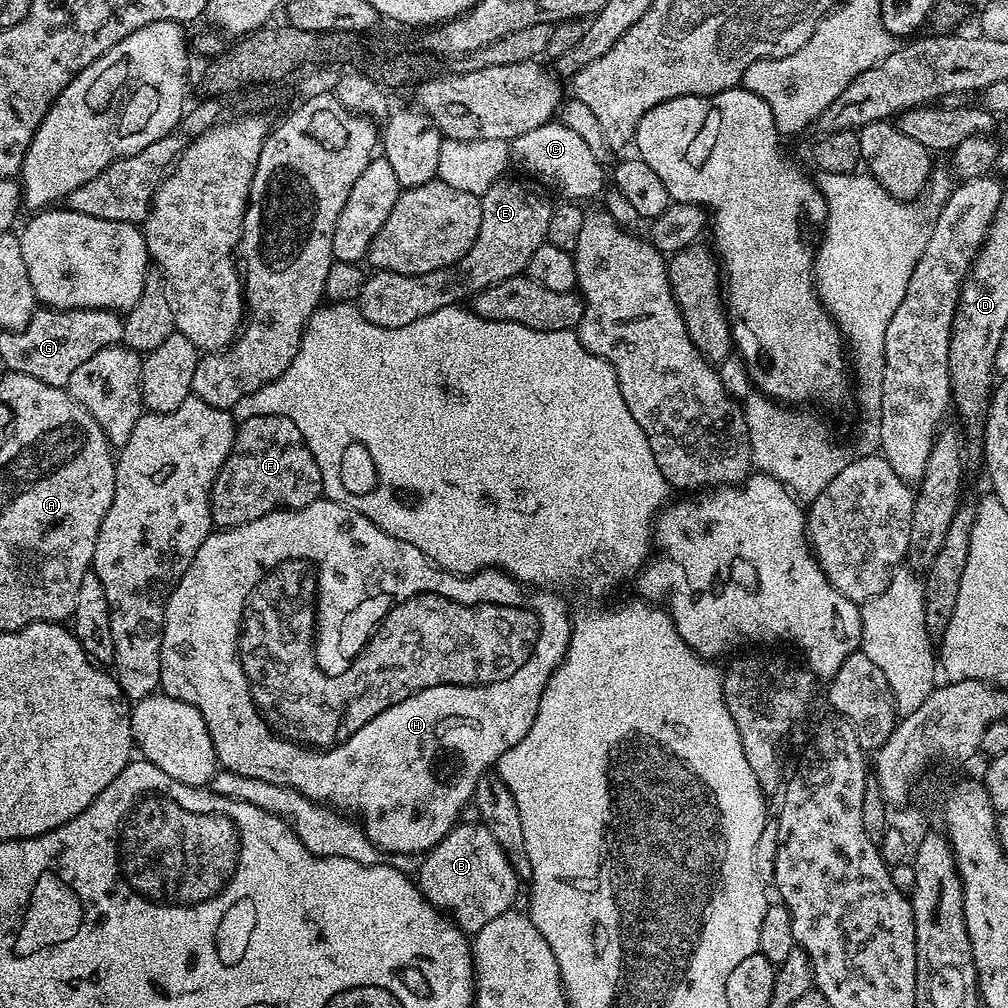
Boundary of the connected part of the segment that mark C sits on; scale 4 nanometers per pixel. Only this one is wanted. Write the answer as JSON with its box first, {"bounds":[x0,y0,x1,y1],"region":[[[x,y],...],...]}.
{"bounds":[510,122,605,202],"region":[[[549,122],[527,131],[526,134],[511,141],[510,156],[515,163],[517,160],[530,175],[553,184],[564,195],[561,197],[569,201],[584,202],[587,196],[599,197],[605,191],[605,165],[596,157],[594,150],[586,146],[586,141],[579,134],[574,134],[574,130],[570,130],[570,126],[565,124]]]}

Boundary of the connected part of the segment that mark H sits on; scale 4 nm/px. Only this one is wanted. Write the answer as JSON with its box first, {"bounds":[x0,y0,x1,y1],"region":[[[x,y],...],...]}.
{"bounds":[160,498,573,856],"region":[[[321,498],[310,502],[304,508],[280,508],[276,512],[266,514],[262,518],[254,518],[254,522],[246,522],[242,526],[233,528],[222,528],[209,532],[208,537],[198,546],[186,574],[182,574],[180,581],[176,583],[176,589],[170,594],[168,605],[164,611],[164,633],[162,634],[162,666],[160,667],[160,688],[162,692],[172,699],[180,699],[192,707],[196,707],[205,719],[206,729],[213,740],[213,748],[216,751],[216,759],[221,769],[236,774],[246,774],[246,778],[262,778],[262,782],[274,782],[304,793],[313,802],[330,802],[331,807],[337,810],[349,810],[351,815],[362,821],[362,827],[368,834],[370,843],[376,845],[377,849],[388,852],[401,852],[408,856],[411,852],[427,853],[450,830],[456,827],[461,819],[460,811],[473,803],[476,795],[476,783],[478,778],[489,771],[534,726],[534,718],[538,714],[538,702],[546,690],[546,682],[554,674],[554,670],[564,660],[568,653],[568,643],[572,637],[573,617],[568,616],[568,604],[560,596],[555,596],[552,590],[526,590],[525,585],[516,580],[507,572],[499,570],[485,570],[473,572],[470,576],[457,576],[455,572],[446,572],[443,568],[436,567],[427,556],[422,554],[410,542],[402,542],[386,530],[382,530],[370,518],[366,518],[358,510],[348,508],[345,504],[339,504],[327,498]]]}

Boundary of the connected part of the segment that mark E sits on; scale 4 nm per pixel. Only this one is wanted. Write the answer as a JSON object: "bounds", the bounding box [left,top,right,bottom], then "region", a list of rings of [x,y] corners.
{"bounds":[354,179,553,328],"region":[[[508,179],[495,180],[480,197],[482,226],[478,226],[478,238],[474,238],[474,246],[466,250],[457,264],[417,276],[373,271],[365,279],[362,294],[354,302],[362,318],[383,328],[410,326],[410,322],[418,322],[418,318],[434,314],[434,310],[471,301],[477,292],[506,278],[521,275],[527,269],[534,250],[548,239],[553,205],[547,204],[534,189]]]}

